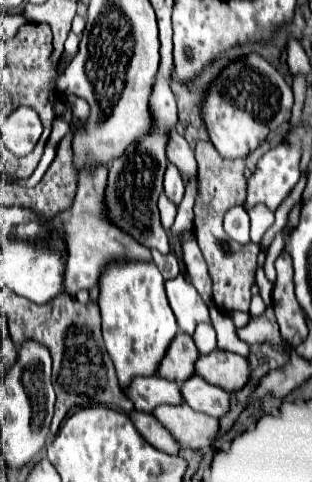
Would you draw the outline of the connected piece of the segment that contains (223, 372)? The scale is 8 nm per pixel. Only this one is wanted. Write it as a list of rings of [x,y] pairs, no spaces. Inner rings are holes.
[[[215,349],[209,355],[201,355],[195,367],[197,375],[229,393],[243,389],[251,379],[249,359],[223,349]]]

